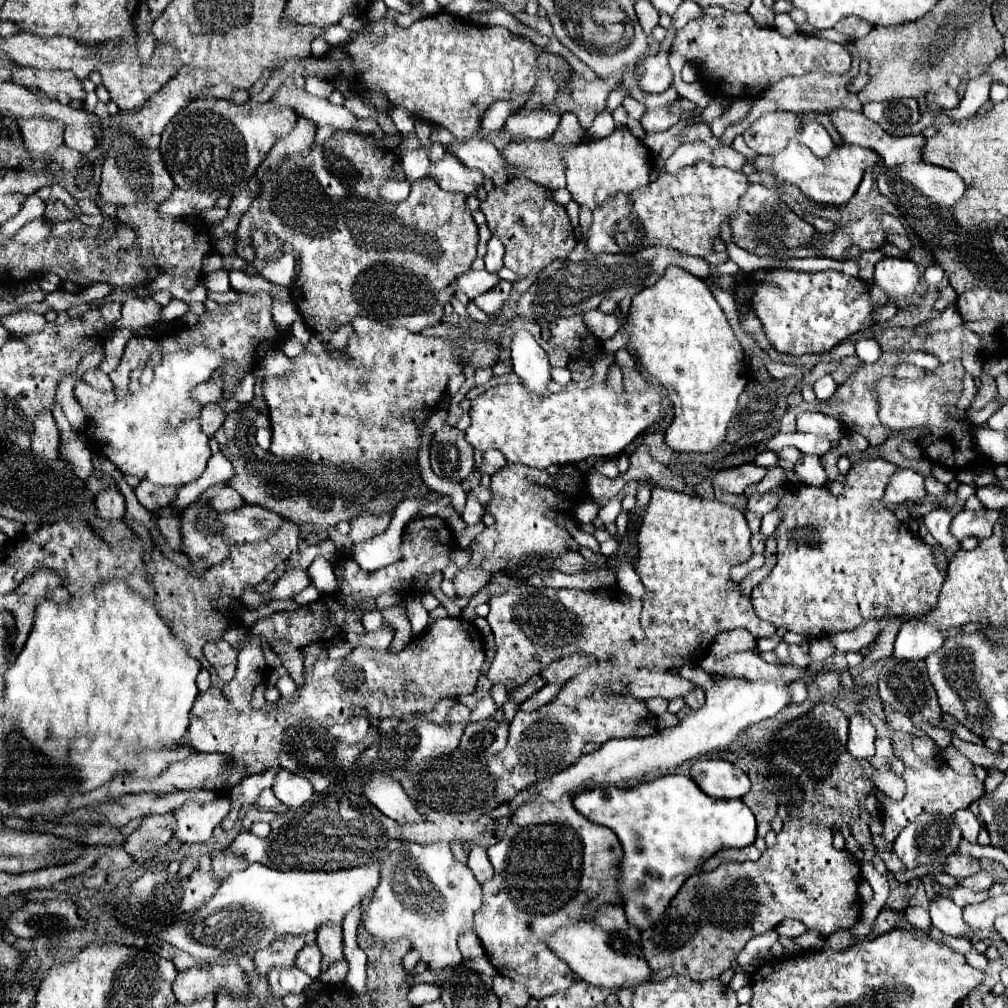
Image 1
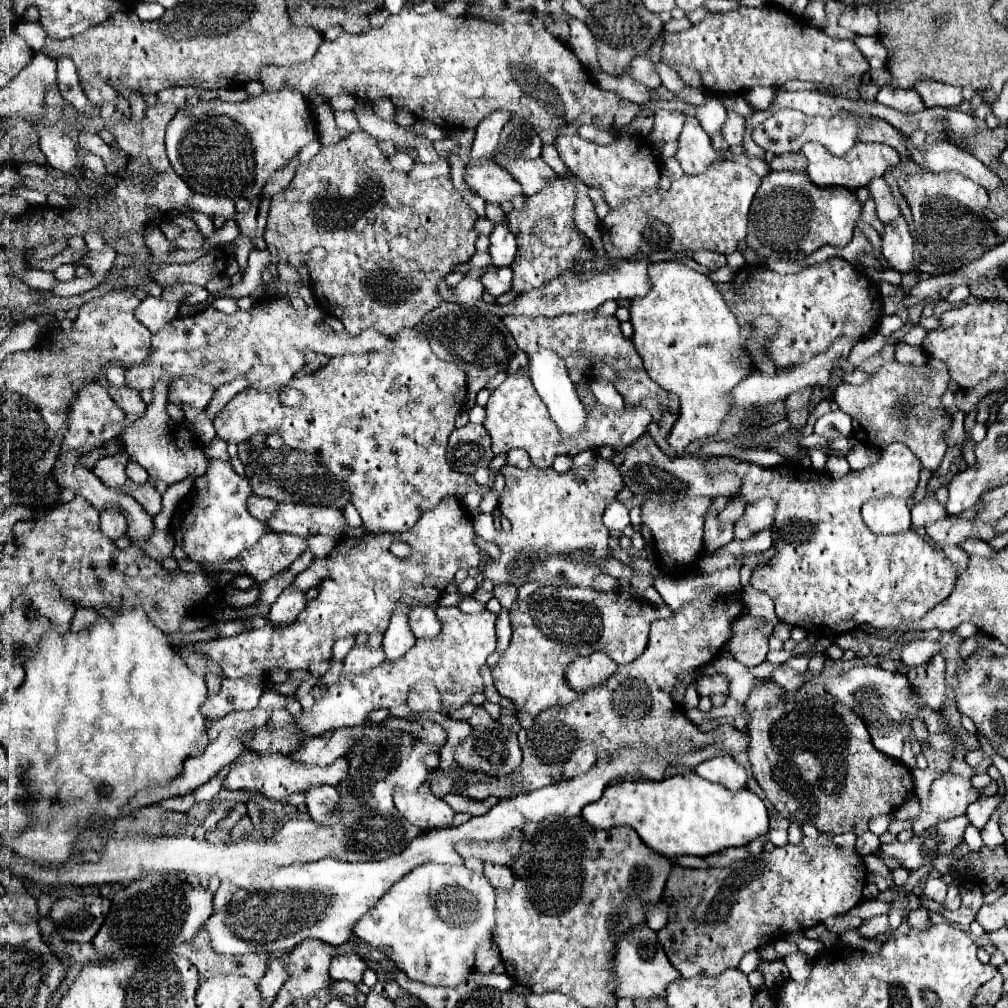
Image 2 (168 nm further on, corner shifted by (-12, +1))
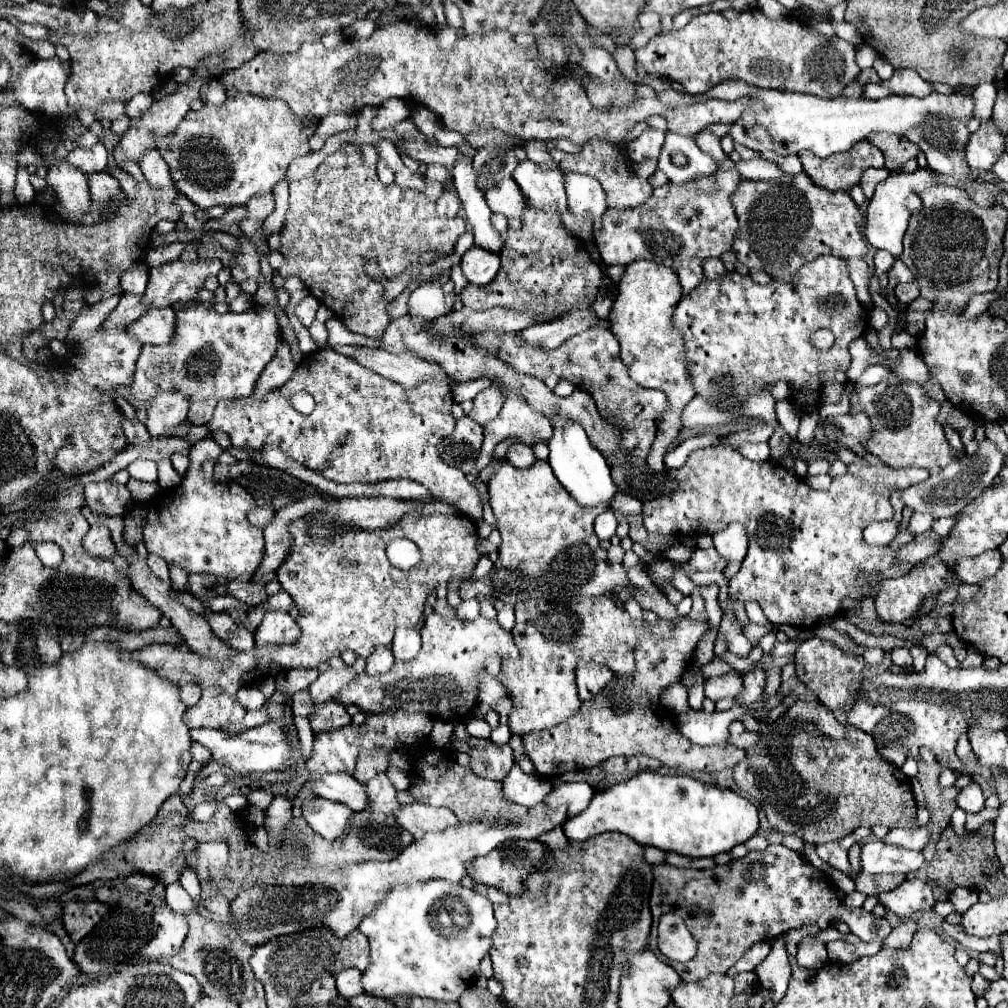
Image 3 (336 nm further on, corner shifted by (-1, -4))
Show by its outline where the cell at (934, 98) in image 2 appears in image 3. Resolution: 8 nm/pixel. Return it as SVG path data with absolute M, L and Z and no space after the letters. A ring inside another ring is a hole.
M895 70L889 80L881 82L885 88L893 90L895 94L911 94L917 98L923 98L925 94L931 94L933 88L929 82L925 82L917 72L913 70Z

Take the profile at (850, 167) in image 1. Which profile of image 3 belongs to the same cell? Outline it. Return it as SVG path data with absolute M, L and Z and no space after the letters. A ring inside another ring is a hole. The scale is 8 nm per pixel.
M867 140L855 144L845 154L833 154L825 160L817 158L809 150L799 152L799 158L803 162L803 170L817 186L845 192L849 192L855 184L859 184L859 178L867 168L885 166L881 150Z

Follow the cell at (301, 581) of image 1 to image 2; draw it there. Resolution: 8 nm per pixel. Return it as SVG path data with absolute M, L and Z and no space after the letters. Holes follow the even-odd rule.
M288 585L278 601L270 607L270 623L274 625L290 625L298 613L304 609L306 605L306 591L294 587L294 585Z

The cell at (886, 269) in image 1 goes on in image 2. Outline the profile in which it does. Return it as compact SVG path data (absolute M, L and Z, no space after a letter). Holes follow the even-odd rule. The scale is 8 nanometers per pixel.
M900 219L896 227L886 225L886 233L882 235L882 255L886 257L890 267L902 275L916 271L914 241L904 219Z

